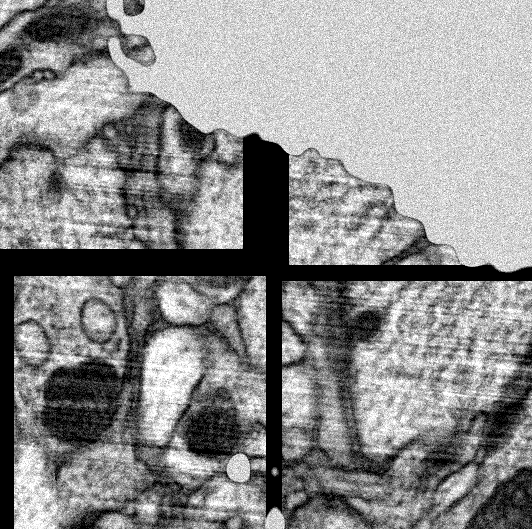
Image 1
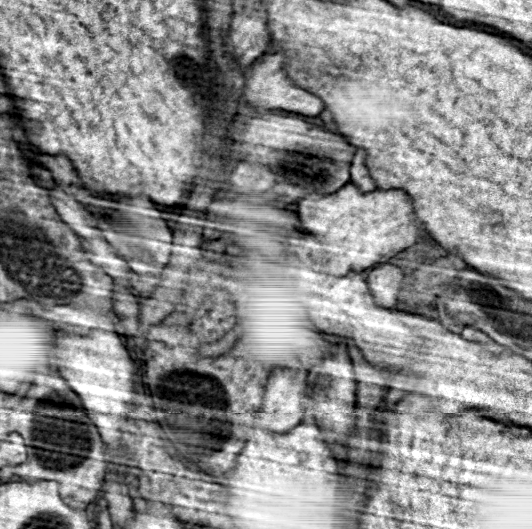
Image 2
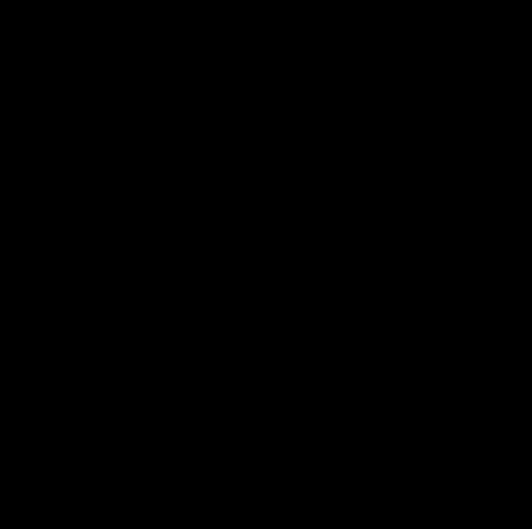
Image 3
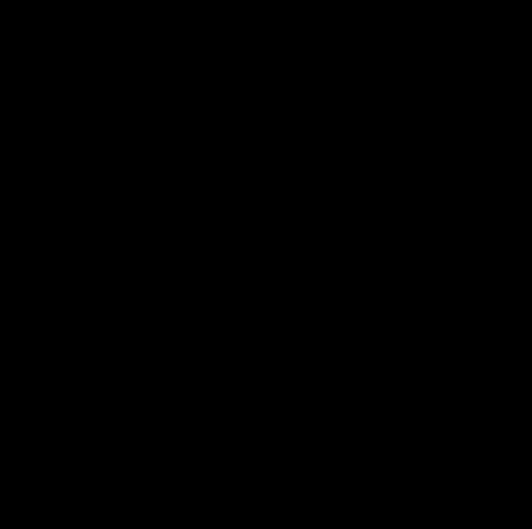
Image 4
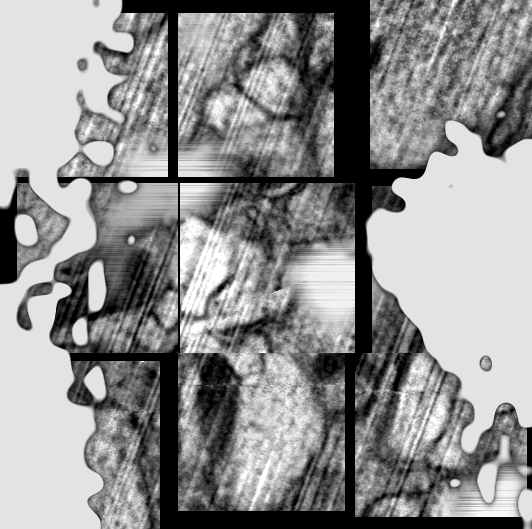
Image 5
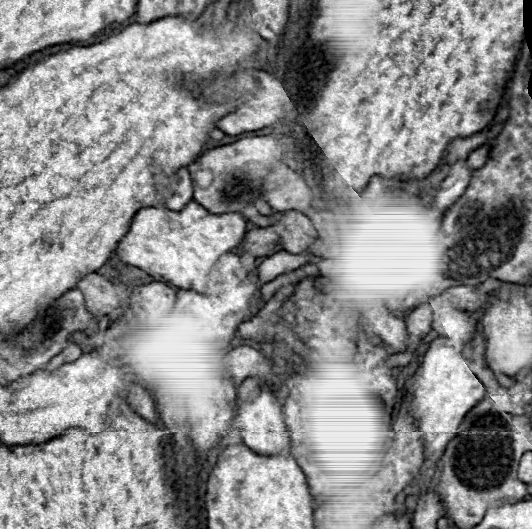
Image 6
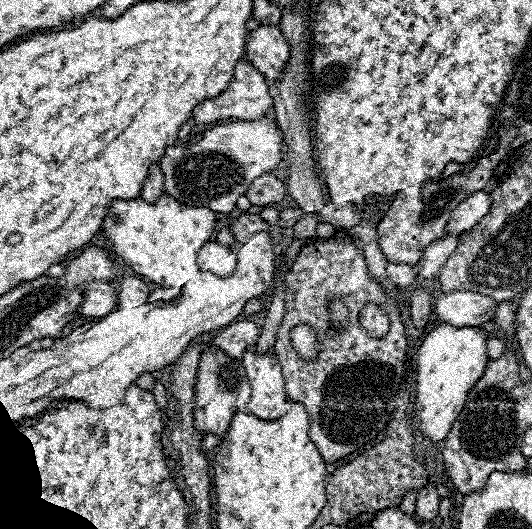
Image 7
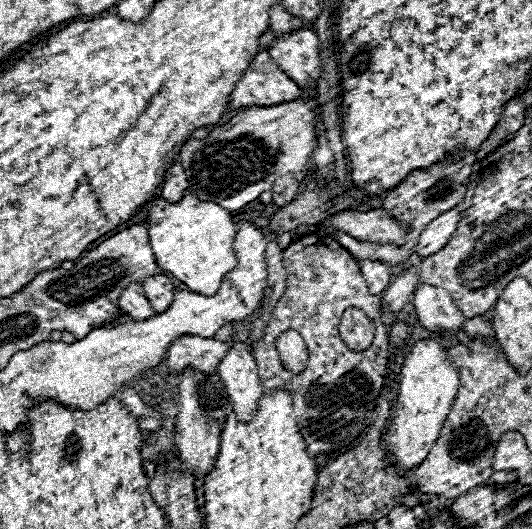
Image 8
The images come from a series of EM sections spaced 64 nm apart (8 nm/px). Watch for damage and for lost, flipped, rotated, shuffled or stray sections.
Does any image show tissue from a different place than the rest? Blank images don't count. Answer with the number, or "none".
none

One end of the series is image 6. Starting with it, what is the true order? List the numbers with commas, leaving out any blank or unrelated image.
6, 2, 7, 1, 8, 5

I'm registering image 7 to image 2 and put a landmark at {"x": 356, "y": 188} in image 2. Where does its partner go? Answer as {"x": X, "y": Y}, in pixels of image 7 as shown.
{"x": 156, "y": 197}

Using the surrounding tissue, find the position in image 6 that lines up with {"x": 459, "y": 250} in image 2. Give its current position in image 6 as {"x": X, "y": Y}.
{"x": 84, "y": 269}

